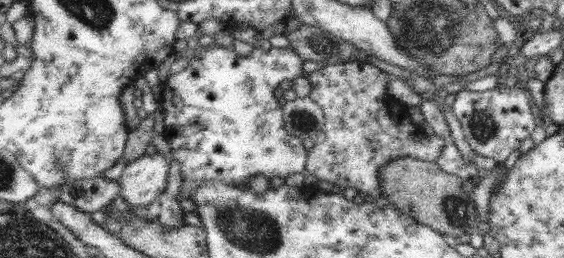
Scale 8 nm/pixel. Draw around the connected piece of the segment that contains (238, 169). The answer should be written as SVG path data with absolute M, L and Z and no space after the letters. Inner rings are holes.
M227 42L225 44L213 44L212 46L206 47L203 52L200 52L198 55L195 55L194 58L190 59L186 70L182 70L182 72L168 77L161 86L158 99L165 117L165 130L163 135L170 144L171 152L174 155L173 158L178 162L181 168L182 187L180 193L183 198L191 198L196 192L196 189L199 189L200 185L206 181L222 181L228 184L232 183L234 186L246 188L248 187L247 184L248 180L250 180L250 176L256 174L262 174L269 179L274 178L274 176L285 178L290 174L304 174L305 171L307 171L309 152L304 148L304 144L302 144L303 140L298 138L298 136L292 135L291 132L287 130L286 122L284 121L284 108L280 106L280 100L276 98L276 88L279 88L284 80L292 81L295 78L305 76L302 75L302 72L304 72L304 68L302 68L304 61L305 60L291 46L284 48L271 47L268 51L260 47L253 47L253 50L248 55L238 56L230 46L230 43Z

